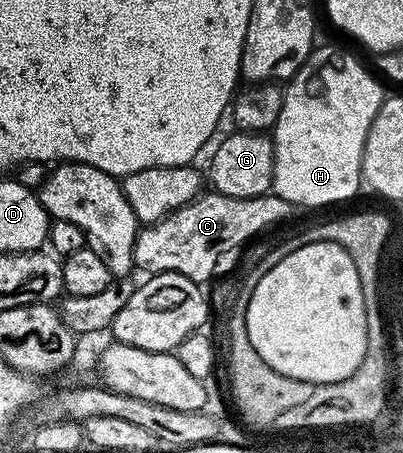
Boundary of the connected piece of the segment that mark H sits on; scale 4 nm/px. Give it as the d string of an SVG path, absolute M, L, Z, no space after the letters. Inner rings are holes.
M324 46L321 50L320 47L313 49L302 68L298 68L298 72L283 87L282 112L270 134L274 152L272 190L293 207L328 206L331 202L344 202L354 197L356 189L362 186L366 136L386 97L386 91L380 87L381 79L369 70L354 55Z

